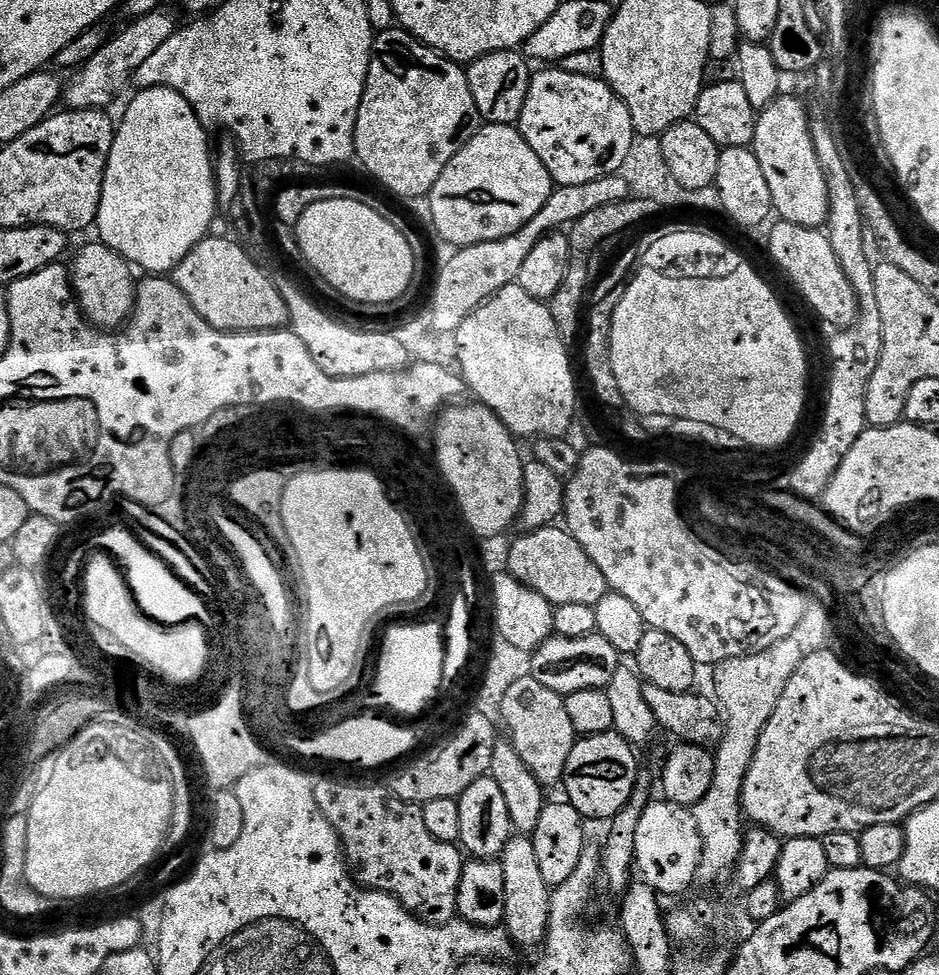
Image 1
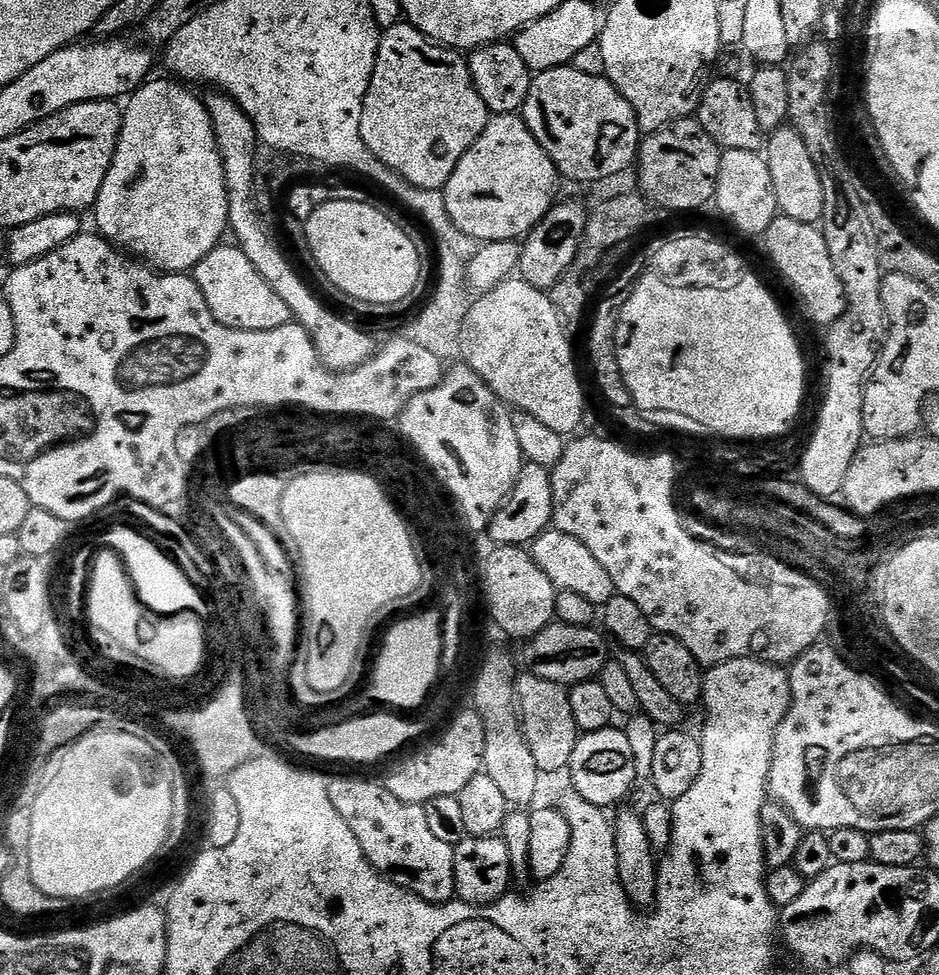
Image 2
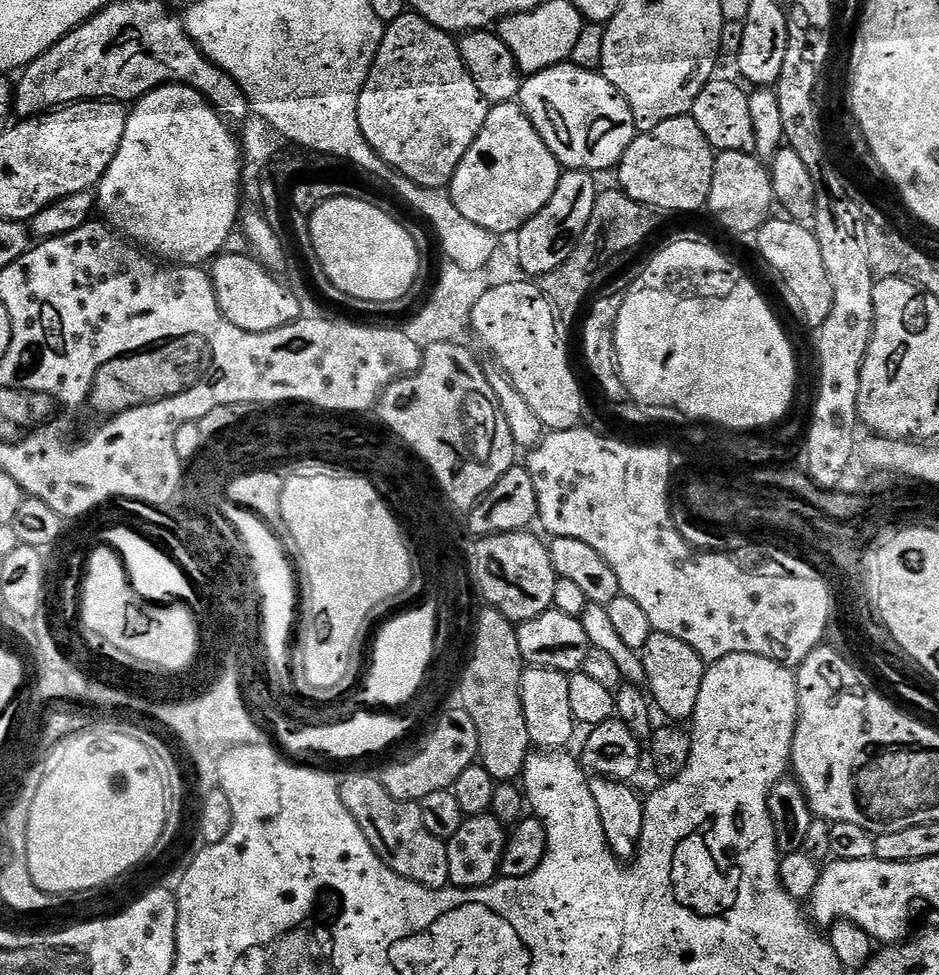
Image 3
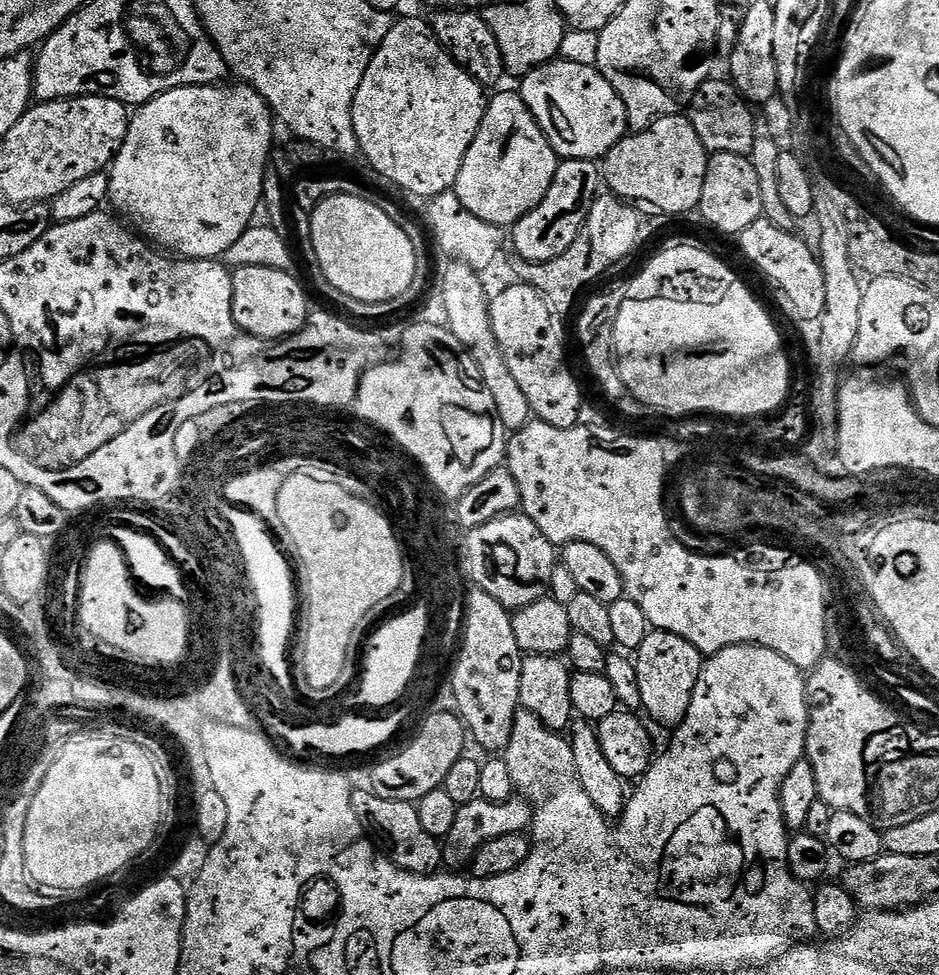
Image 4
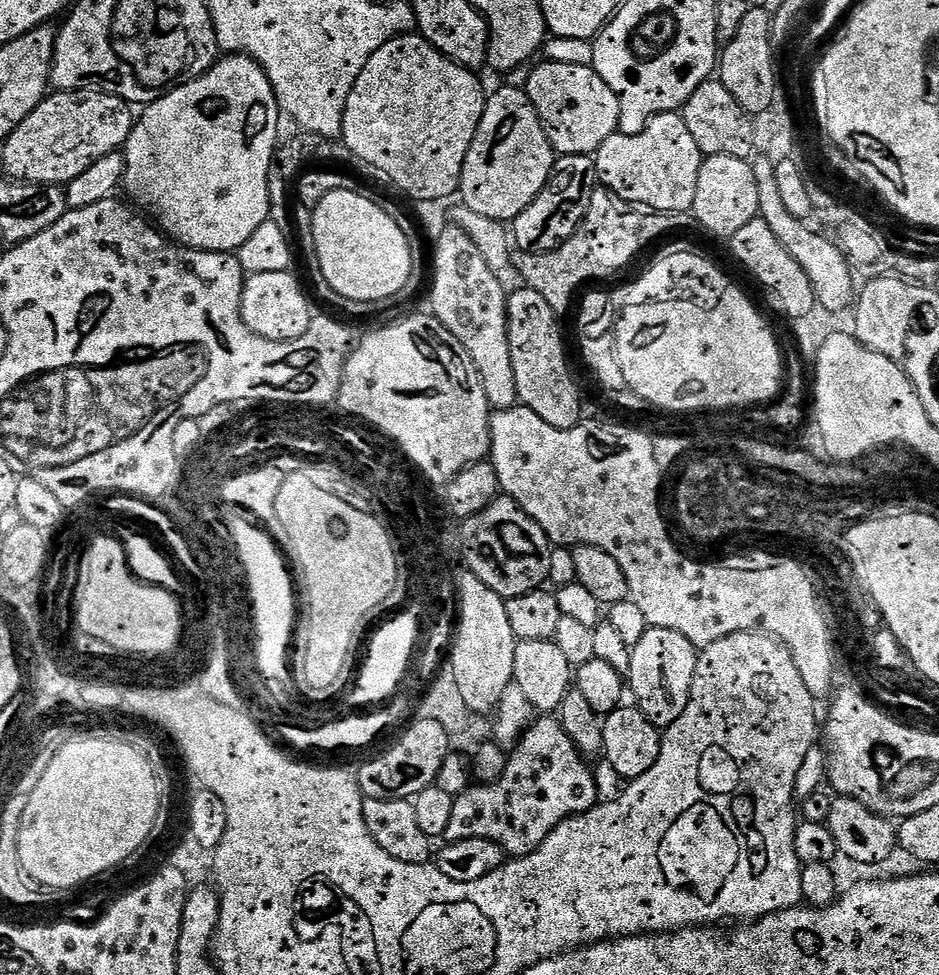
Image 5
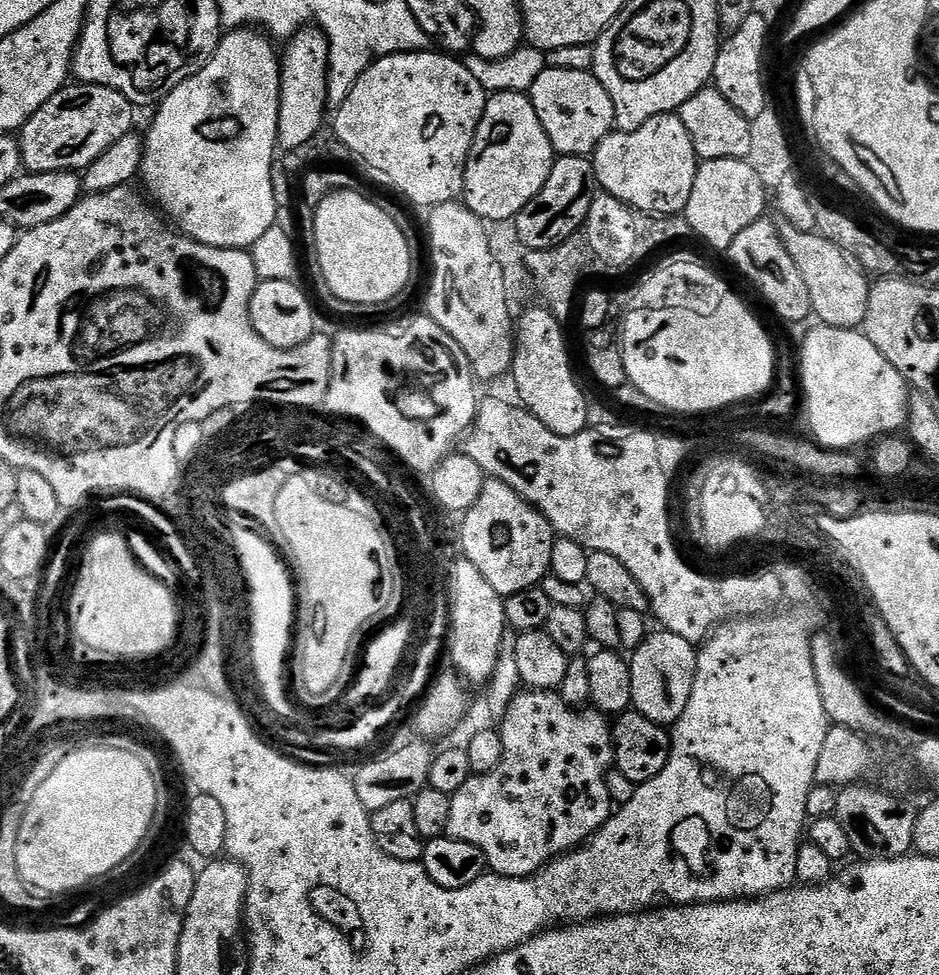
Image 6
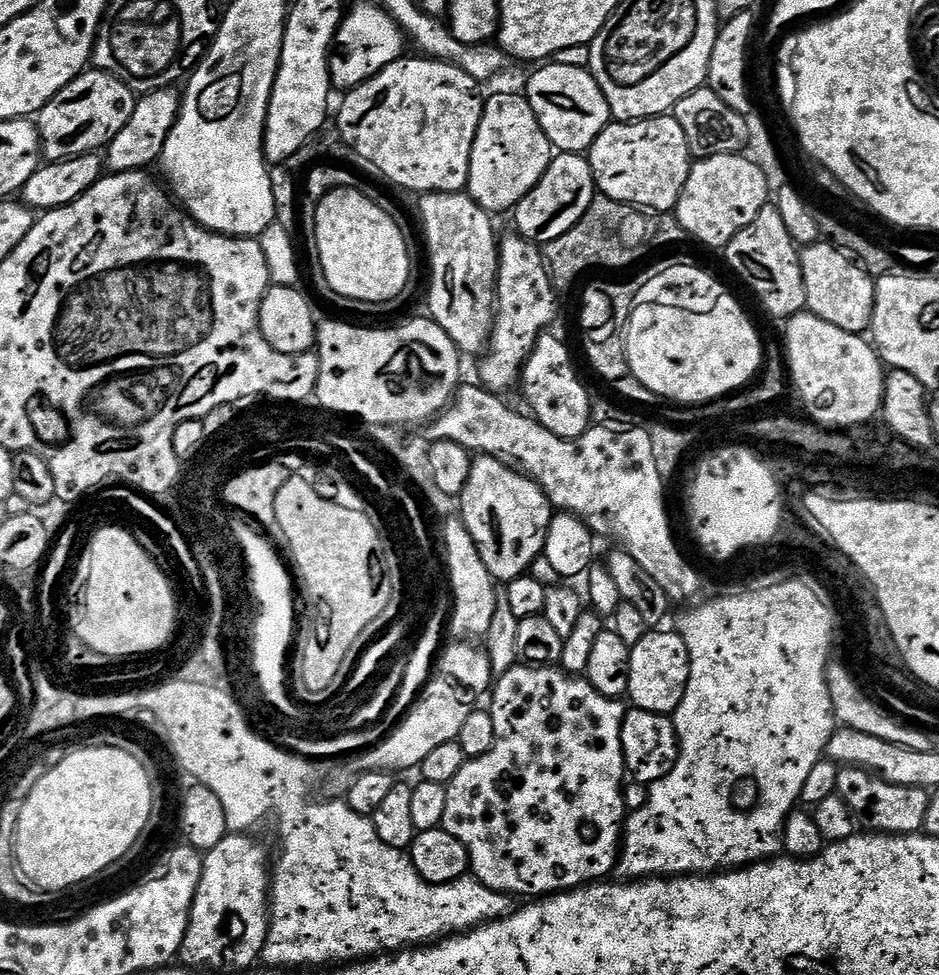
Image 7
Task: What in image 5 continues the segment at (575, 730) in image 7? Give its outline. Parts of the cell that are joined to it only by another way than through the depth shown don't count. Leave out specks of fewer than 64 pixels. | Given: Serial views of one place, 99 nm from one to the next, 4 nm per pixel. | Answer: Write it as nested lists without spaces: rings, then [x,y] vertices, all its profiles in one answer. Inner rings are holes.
[[[548,714],[533,719],[532,725],[524,731],[523,738],[508,752],[508,765],[502,778],[498,778],[493,784],[477,783],[456,797],[454,814],[450,817],[450,826],[446,826],[443,839],[451,842],[482,838],[502,846],[509,857],[530,855],[564,820],[581,816],[597,807],[596,776],[588,764],[591,763],[581,756],[560,725],[559,719]]]

